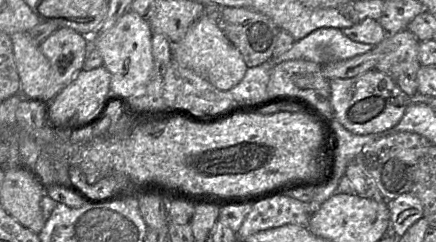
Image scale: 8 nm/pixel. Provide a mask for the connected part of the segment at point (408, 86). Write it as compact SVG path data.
M407 29L387 35L387 39L389 50L378 61L376 70L392 78L408 96L418 94L420 40Z

